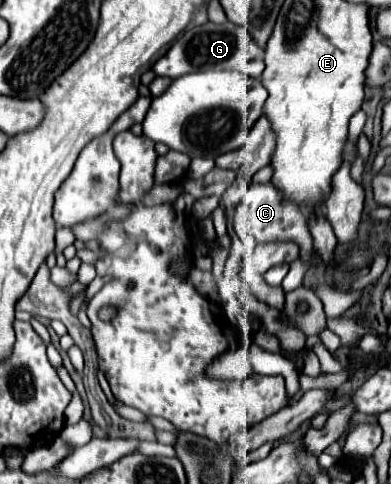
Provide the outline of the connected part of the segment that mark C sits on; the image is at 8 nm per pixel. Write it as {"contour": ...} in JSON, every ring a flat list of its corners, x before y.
{"contour":[[268,182,268,184,252,184,246,198,240,202,240,206,234,210,232,218,232,228,234,232,248,234,256,242,274,242,274,240,290,240,296,242,300,248,300,260,302,262,312,262,314,260,314,246,312,246,312,236,306,224,304,214,294,206,292,202,286,202,280,198,280,192]]}

